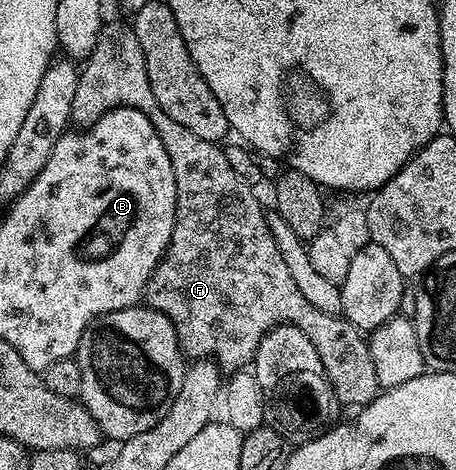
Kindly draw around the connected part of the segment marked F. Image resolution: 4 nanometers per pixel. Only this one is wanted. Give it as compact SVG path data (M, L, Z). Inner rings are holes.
M104 23L93 54L87 57L79 72L77 94L73 94L71 124L96 124L110 108L136 108L150 116L155 121L156 128L164 133L171 132L169 151L177 186L175 233L171 235L173 247L164 254L163 262L153 270L147 283L145 300L150 307L156 308L175 323L179 349L184 357L210 358L223 370L246 369L255 359L259 339L269 329L286 322L297 326L297 330L301 330L305 338L313 342L313 350L317 350L317 358L321 358L321 366L340 405L362 406L374 400L381 389L376 371L373 370L367 340L348 320L338 315L322 313L305 300L297 288L297 283L293 282L280 251L277 250L274 234L266 222L264 206L259 205L258 198L251 193L254 192L252 185L246 184L240 176L233 174L233 166L229 166L226 151L219 144L197 138L197 134L185 130L185 126L180 126L178 122L172 122L161 110L149 86L149 74L141 42L137 42L137 34L130 23Z

